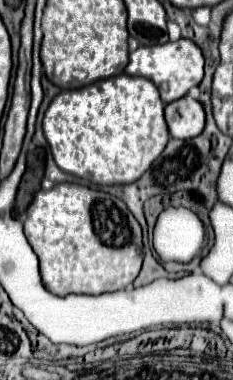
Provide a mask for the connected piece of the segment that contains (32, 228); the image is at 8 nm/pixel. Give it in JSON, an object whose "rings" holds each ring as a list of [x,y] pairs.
{"rings":[[[56,184],[50,192],[36,192],[28,206],[24,234],[40,258],[40,274],[44,286],[58,296],[68,294],[104,294],[126,288],[136,280],[142,268],[142,228],[126,204],[100,190],[78,184]]]}

